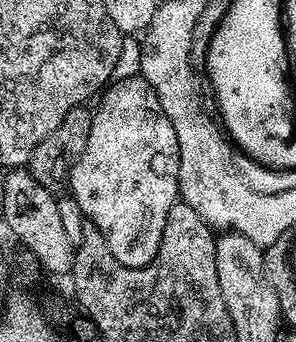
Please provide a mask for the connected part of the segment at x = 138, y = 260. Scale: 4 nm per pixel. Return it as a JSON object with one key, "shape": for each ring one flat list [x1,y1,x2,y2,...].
{"shape":[[128,74,122,79,125,80,117,79,99,97,100,105,92,112,90,134,79,149,80,157,72,168,72,177,69,178,68,184,72,187,70,195,78,202,85,221,99,230,113,258,127,268,141,268,156,256,158,246,162,242,166,218,172,205,177,203,180,190,180,155,174,126,170,126,170,118,166,118,152,87,139,74]]}

